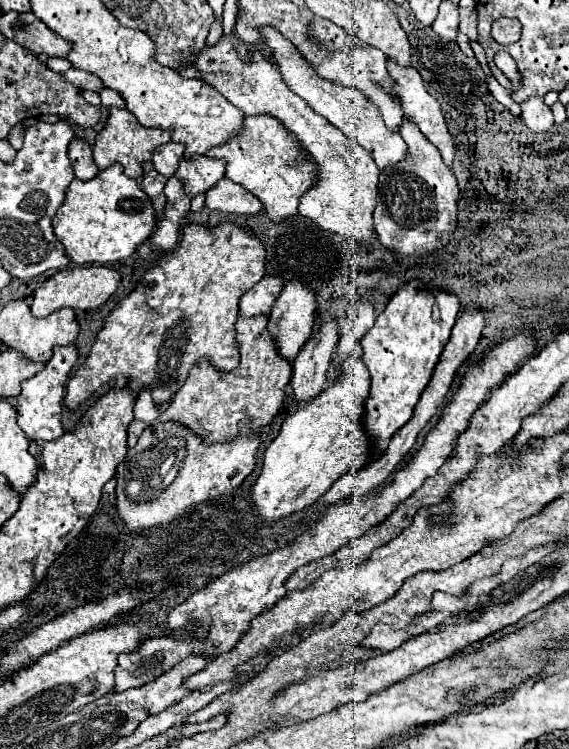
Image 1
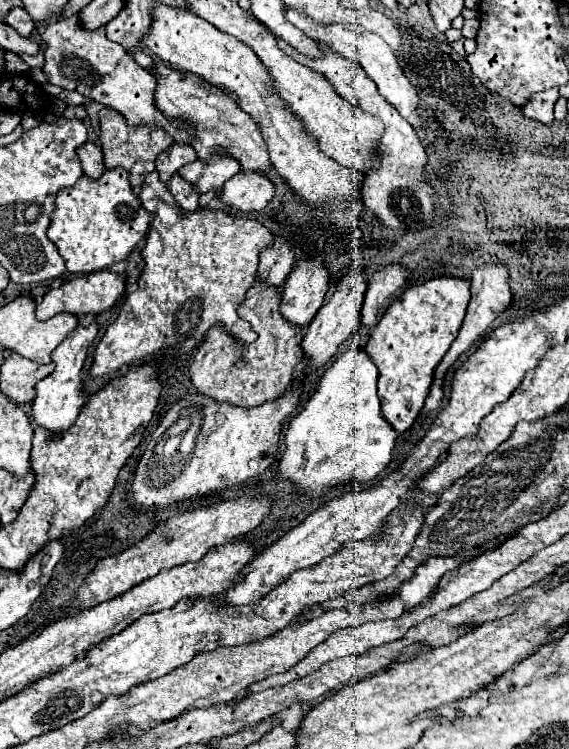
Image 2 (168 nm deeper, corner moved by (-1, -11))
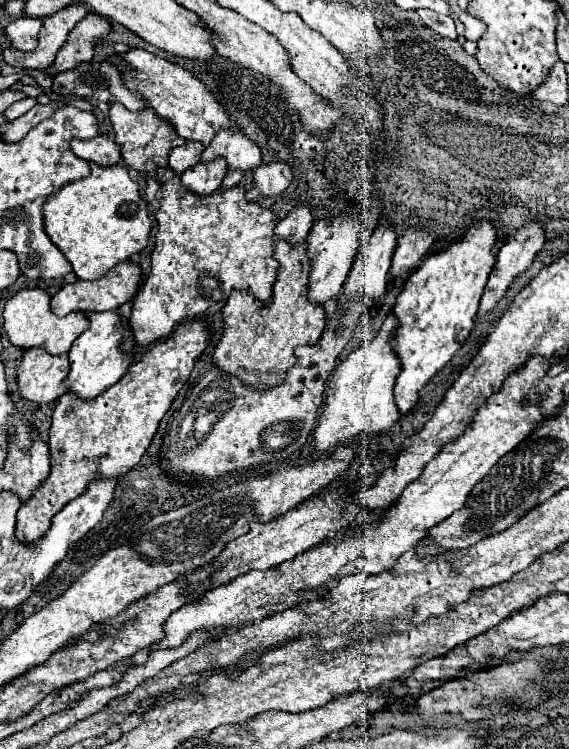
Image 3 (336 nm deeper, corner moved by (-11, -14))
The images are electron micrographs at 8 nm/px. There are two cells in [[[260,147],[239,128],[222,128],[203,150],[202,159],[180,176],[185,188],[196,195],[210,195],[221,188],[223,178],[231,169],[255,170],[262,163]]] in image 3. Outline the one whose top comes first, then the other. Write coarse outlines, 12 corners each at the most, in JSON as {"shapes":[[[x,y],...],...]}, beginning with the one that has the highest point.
{"shapes":[[[222,128],[201,161],[227,160],[228,170],[255,170],[260,147],[239,128]],[[227,160],[199,161],[180,176],[196,195],[221,188]]]}

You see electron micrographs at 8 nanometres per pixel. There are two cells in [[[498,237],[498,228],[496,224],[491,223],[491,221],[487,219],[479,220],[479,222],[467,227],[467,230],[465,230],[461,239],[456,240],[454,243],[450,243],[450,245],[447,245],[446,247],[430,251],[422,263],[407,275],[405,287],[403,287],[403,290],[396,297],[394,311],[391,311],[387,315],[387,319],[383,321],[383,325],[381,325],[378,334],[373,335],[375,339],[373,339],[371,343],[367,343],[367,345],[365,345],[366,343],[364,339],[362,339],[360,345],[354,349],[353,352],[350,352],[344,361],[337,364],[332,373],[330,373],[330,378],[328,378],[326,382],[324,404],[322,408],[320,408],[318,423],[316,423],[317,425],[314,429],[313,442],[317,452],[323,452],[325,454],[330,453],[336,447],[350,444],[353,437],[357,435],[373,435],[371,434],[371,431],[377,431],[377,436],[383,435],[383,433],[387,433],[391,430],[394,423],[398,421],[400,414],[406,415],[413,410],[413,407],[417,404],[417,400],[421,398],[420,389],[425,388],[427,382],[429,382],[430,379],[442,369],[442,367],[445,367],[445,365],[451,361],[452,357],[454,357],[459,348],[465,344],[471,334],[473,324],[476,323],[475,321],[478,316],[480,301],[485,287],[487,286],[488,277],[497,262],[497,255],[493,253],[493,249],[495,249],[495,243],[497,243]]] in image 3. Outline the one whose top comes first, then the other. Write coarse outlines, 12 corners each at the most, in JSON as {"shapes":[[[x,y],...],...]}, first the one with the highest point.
{"shapes":[[[496,224],[430,251],[396,297],[400,414],[476,323]],[[391,311],[337,364],[314,429],[317,452],[377,436],[400,417]]]}

